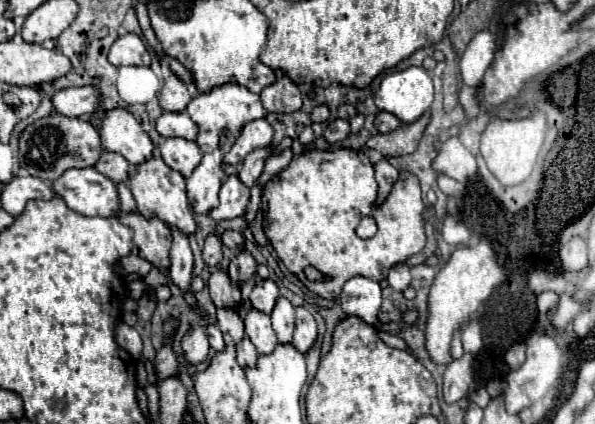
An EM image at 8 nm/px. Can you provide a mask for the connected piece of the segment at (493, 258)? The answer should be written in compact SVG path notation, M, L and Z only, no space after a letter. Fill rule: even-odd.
M480 237L476 245L458 247L450 261L438 271L428 295L430 317L426 325L426 349L434 363L450 363L450 341L456 327L460 327L480 303L484 303L496 287L500 287L508 279L504 265L498 261L496 251L492 249L490 241Z

